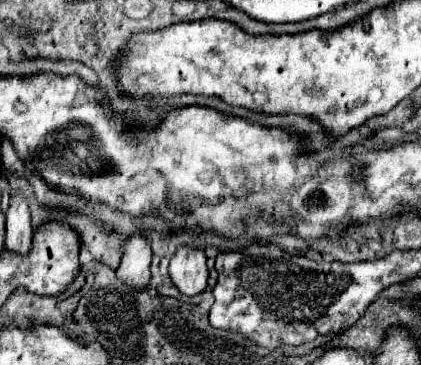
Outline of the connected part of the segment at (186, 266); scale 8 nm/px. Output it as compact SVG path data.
M180 247L170 261L170 279L186 297L208 291L208 267L204 251Z

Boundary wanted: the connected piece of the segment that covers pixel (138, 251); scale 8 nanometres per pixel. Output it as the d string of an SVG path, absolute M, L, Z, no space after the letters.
M132 235L123 246L121 274L116 274L117 278L132 289L146 289L150 283L150 261L152 251L146 237Z

